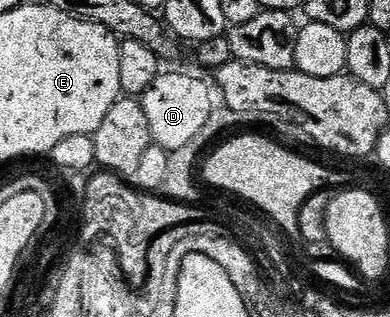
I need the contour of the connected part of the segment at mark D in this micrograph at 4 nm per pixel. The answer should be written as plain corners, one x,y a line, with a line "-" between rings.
168,72
158,74
155,84
151,84
151,88
147,88
147,92
139,98
143,112
147,116
147,124
151,128
154,143
170,152
175,148
183,148
183,144
189,143
202,130
203,124
207,124
215,109
215,103
213,103
215,94
211,86
210,90
203,79
192,78
189,74
168,74

